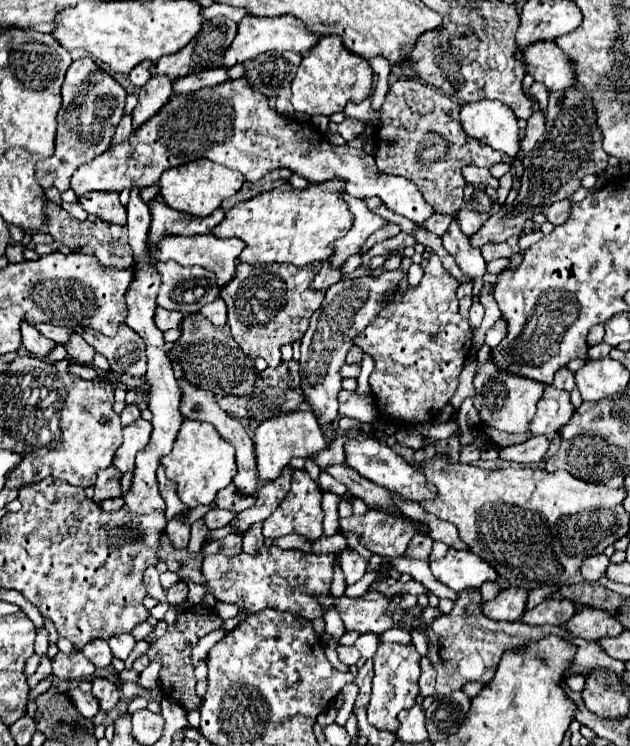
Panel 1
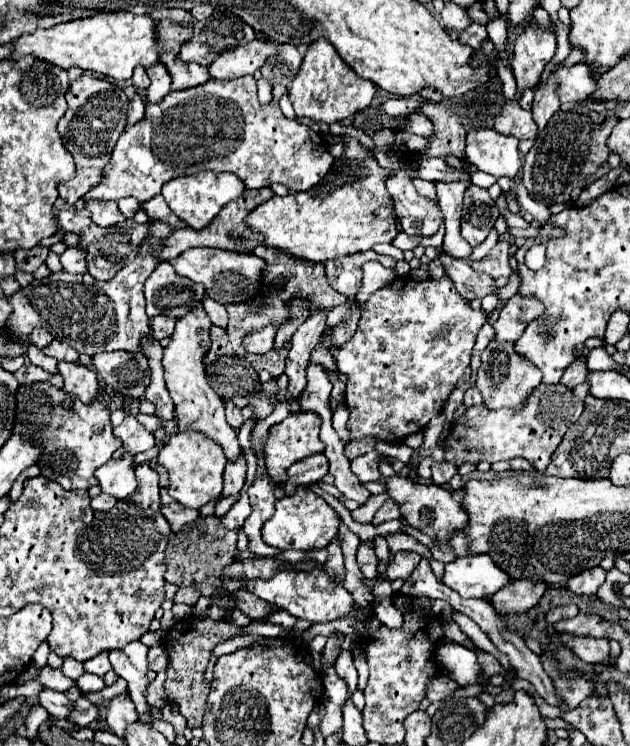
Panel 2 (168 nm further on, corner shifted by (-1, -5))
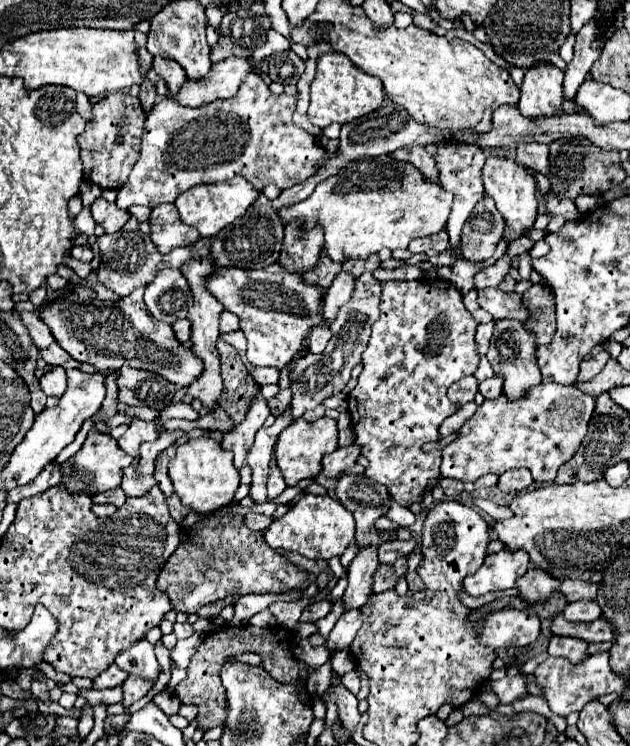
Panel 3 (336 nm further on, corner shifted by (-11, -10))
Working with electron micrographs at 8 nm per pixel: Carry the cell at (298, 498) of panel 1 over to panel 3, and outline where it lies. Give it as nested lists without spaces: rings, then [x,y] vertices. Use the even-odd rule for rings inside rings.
[[[307,493],[301,497],[283,517],[273,519],[269,529],[265,531],[265,541],[273,549],[295,551],[309,559],[325,559],[341,555],[355,537],[355,517],[341,503],[333,501],[329,495],[313,495]]]

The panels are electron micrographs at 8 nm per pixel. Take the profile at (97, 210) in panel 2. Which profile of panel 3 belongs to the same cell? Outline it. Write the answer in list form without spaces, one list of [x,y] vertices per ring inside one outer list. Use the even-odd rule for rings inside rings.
[[[99,197],[93,205],[91,205],[91,215],[97,223],[103,225],[105,233],[115,233],[119,231],[127,221],[129,221],[129,211],[123,211],[123,209],[117,209],[115,203],[109,203],[105,201],[103,197]]]

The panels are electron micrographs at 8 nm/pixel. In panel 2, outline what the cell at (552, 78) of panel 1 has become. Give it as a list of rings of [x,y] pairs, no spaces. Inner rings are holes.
[[[577,64],[571,68],[561,68],[557,72],[561,86],[559,86],[559,100],[561,102],[605,102],[597,100],[593,94],[597,90],[597,82],[591,74],[591,68],[587,64]]]

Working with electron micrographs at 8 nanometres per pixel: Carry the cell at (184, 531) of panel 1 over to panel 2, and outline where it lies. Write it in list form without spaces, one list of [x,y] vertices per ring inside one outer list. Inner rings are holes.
[[[171,502],[169,506],[163,506],[161,512],[167,518],[167,522],[171,524],[173,532],[179,532],[185,524],[197,520],[197,516],[199,516],[199,510],[189,510],[189,508],[185,508],[185,506],[177,504],[177,502]]]

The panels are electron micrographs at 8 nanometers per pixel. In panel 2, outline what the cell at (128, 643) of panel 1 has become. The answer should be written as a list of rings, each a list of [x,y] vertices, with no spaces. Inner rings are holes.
[[[139,640],[127,644],[121,650],[113,650],[109,652],[109,660],[113,664],[113,670],[127,680],[127,690],[129,696],[135,704],[137,716],[141,724],[151,724],[153,716],[151,716],[151,706],[147,704],[147,670],[149,670],[149,662],[147,662],[147,646],[143,646]]]

